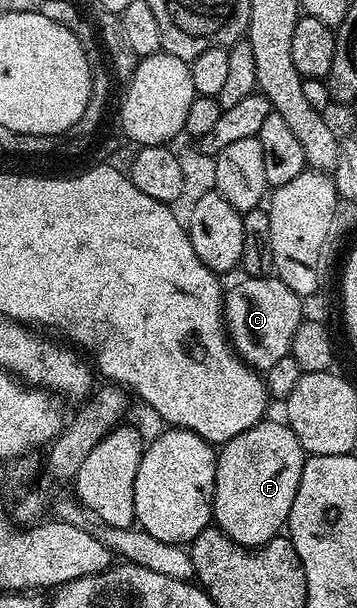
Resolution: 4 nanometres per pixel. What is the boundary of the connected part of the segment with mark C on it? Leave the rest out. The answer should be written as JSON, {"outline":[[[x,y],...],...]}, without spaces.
{"outline":[[[275,276],[267,278],[245,277],[224,296],[224,321],[233,350],[240,355],[241,362],[257,372],[266,372],[278,364],[278,360],[289,357],[294,332],[298,332],[305,317],[300,307],[301,295],[286,288],[286,284]]]}

